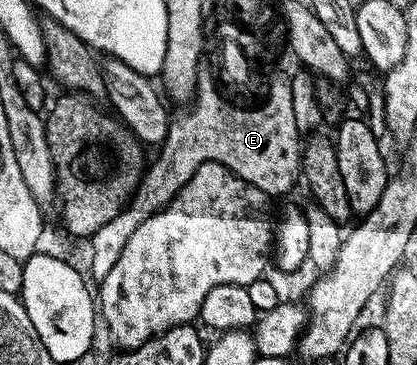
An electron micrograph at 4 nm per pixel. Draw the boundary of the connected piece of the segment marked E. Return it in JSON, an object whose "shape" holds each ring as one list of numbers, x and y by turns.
{"shape":[[275,75,273,100,269,100,269,104,265,108,261,108,261,112,237,112,237,108,229,108,229,104,221,104,221,100,217,100,217,96,213,96,213,84,209,84,209,76,197,76,197,91,195,99,188,109,190,112,186,116,179,117,178,120,176,117,170,123,169,137,164,144,160,145,158,151,161,153,154,160,152,157,151,163,145,169,145,176,142,178,141,184,129,197,128,204,122,208,119,214,115,214,115,218,111,218,111,222,107,222,107,226,103,226,103,230,99,230,91,237,94,281,105,280,107,274,111,274,111,266,115,266,115,262,119,262,119,254,123,250,123,246,127,246,127,238,131,238,131,234,135,234,135,230,139,230,139,226,143,226,143,222,147,222,147,218,151,218,151,214,155,214,160,208,166,208,179,194,181,187,191,178,191,174,195,174,195,170,199,170,199,166,203,162,210,160,227,166,235,174,239,174,239,178,251,182,251,186,263,190,271,198,277,198,284,192,292,190,293,183,299,180,303,136,295,126,295,106,291,102,289,82,288,75]]}

